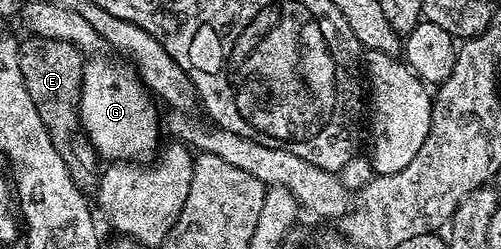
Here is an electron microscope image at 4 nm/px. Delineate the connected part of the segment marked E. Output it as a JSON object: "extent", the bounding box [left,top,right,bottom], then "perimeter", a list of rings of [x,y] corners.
{"extent":[17,36,103,192],"perimeter":[[[29,36],[26,42],[24,39],[24,41],[20,43],[17,55],[19,56],[19,72],[23,76],[23,84],[27,88],[27,96],[31,96],[31,104],[35,104],[35,112],[39,112],[39,120],[43,120],[43,124],[51,136],[51,144],[55,144],[55,152],[59,152],[59,156],[63,156],[63,164],[67,164],[67,172],[71,172],[71,180],[75,180],[75,184],[80,190],[86,192],[96,191],[97,186],[101,182],[101,171],[103,166],[99,161],[97,149],[89,143],[89,138],[81,128],[81,112],[79,109],[81,104],[81,80],[83,78],[83,72],[85,71],[86,59],[82,57],[80,53],[75,52],[75,48],[70,42],[64,42],[58,38],[38,38],[36,36]]]}

